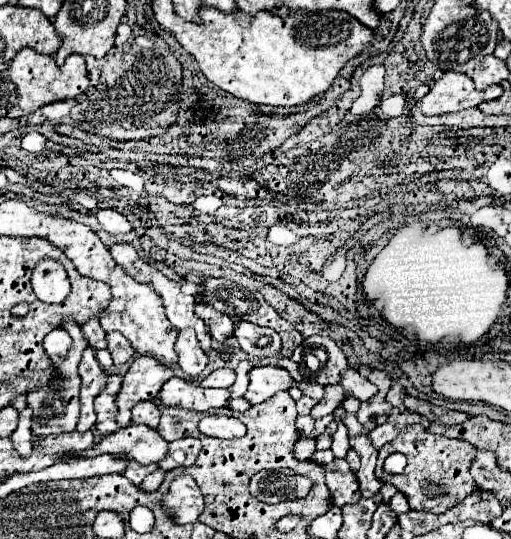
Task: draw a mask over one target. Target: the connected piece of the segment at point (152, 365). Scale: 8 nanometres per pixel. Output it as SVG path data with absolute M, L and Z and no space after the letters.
M138 356L130 370L124 376L120 394L116 396L116 406L118 406L118 414L116 414L116 422L118 426L126 428L132 424L132 408L136 402L140 400L152 400L156 398L156 394L160 392L162 384L172 378L174 372L160 364L156 358L152 356Z

